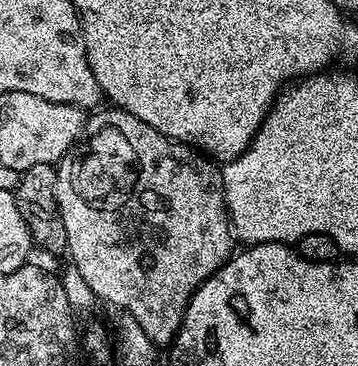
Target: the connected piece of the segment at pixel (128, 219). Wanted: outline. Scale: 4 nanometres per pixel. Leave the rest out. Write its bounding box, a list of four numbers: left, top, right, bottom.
[56,109,234,348]

